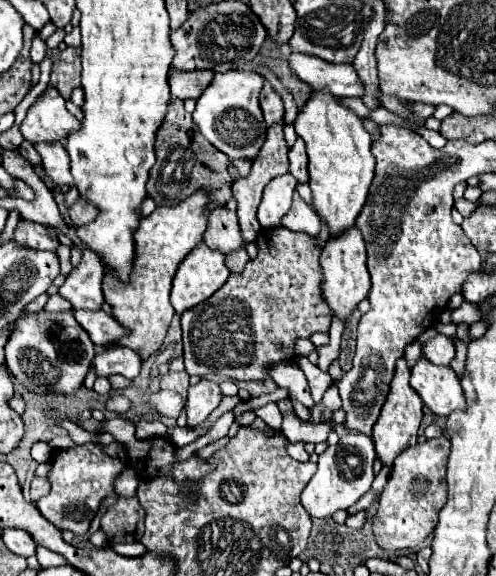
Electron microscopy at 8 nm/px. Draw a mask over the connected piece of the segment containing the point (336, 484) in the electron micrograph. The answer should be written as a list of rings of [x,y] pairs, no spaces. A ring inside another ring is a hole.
[[[346,434],[336,446],[328,446],[328,450],[320,454],[316,474],[302,492],[300,502],[310,518],[328,518],[334,512],[348,510],[352,504],[356,504],[372,488],[374,458],[374,442],[372,438],[366,438],[366,434]]]

